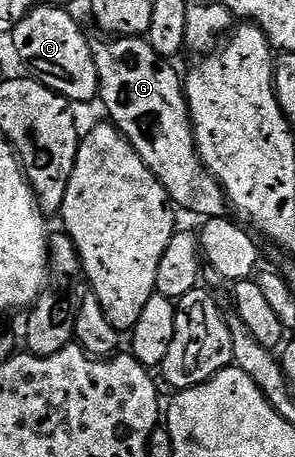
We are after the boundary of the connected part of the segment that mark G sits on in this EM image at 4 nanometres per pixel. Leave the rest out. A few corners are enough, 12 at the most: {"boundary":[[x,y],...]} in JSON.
{"boundary":[[143,37],[96,40],[98,100],[199,219],[229,202],[181,73]]}

